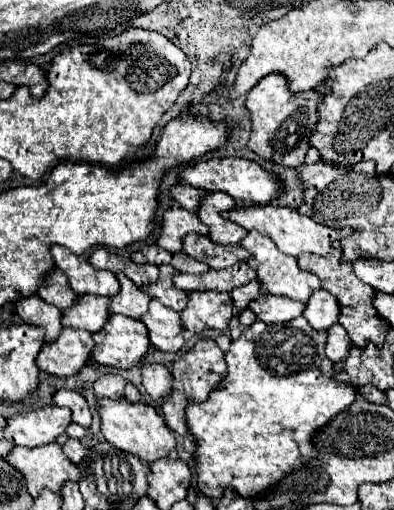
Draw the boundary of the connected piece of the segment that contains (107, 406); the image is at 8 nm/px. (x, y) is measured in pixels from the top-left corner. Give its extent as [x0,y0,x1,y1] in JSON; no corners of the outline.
[97,400,177,464]

